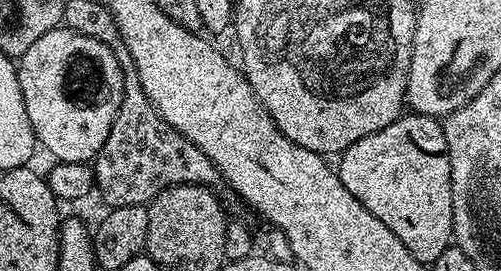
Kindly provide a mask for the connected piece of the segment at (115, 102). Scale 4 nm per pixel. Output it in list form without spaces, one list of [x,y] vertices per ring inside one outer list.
[[[58,28],[39,36],[16,63],[33,137],[59,162],[88,162],[103,148],[125,95],[123,72],[107,44]]]

